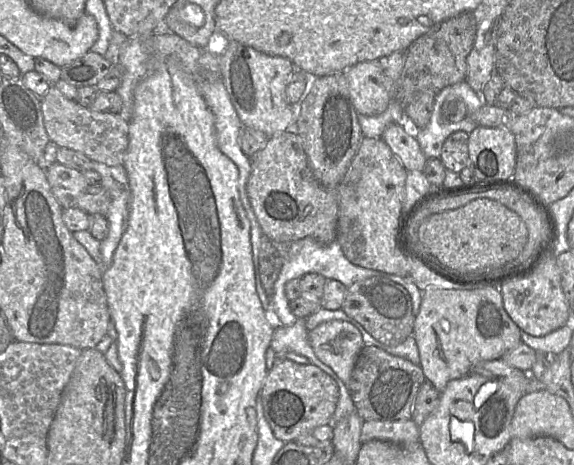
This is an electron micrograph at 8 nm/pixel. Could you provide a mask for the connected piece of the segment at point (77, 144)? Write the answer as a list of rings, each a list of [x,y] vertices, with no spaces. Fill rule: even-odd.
[[[55,85],[41,97],[44,125],[50,141],[109,166],[122,165],[129,143],[129,123],[119,113],[102,113],[67,99]]]

